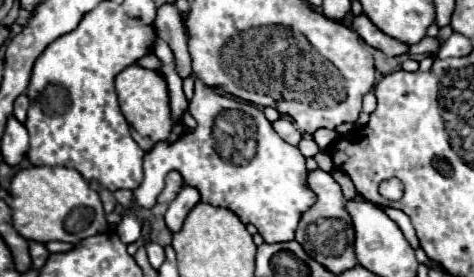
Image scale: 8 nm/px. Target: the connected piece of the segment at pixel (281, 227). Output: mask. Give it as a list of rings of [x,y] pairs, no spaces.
[[[196,82],[190,114],[198,122],[196,130],[184,134],[174,144],[158,142],[144,154],[144,178],[132,192],[134,202],[142,208],[152,208],[164,188],[166,174],[176,170],[188,186],[200,190],[202,202],[230,208],[244,224],[254,224],[266,244],[294,240],[300,216],[316,200],[306,186],[308,170],[300,150],[272,130],[260,106],[226,98],[202,82]]]

